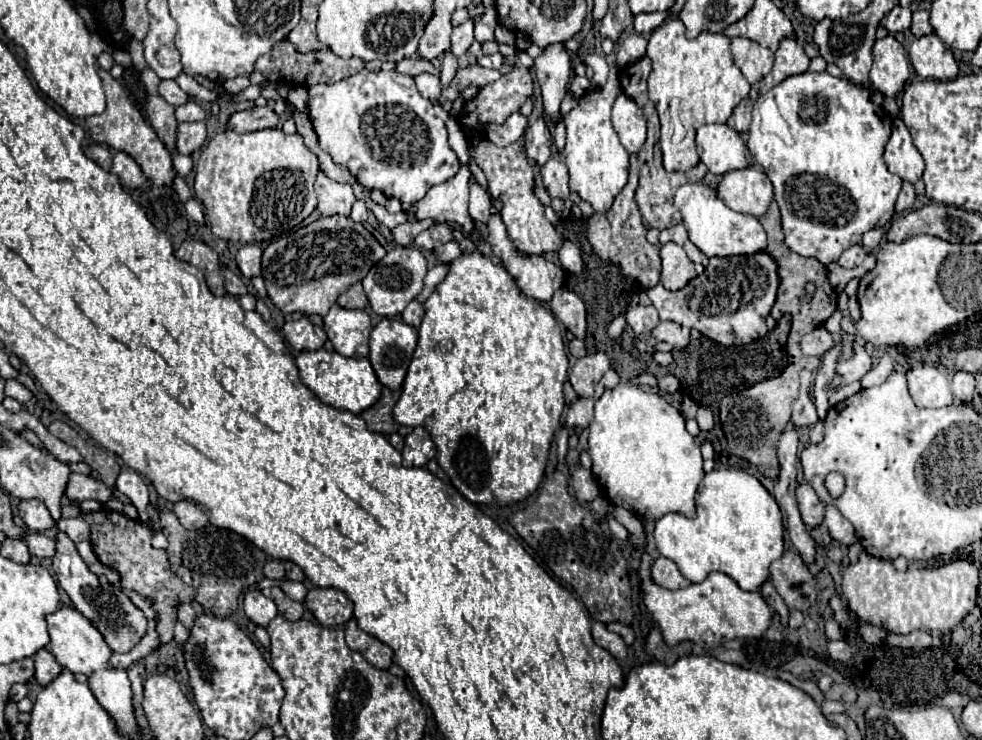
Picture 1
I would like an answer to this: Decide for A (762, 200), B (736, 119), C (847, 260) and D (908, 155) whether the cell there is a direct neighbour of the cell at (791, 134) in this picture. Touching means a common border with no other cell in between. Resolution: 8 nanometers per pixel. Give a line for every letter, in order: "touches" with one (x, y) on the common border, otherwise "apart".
A: touches (768, 177)
B: touches (751, 115)
C: touches (846, 249)
D: touches (884, 159)

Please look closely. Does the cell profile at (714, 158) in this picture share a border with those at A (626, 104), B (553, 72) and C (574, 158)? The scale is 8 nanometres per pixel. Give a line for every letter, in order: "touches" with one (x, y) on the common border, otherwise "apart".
A: apart
B: apart
C: apart

